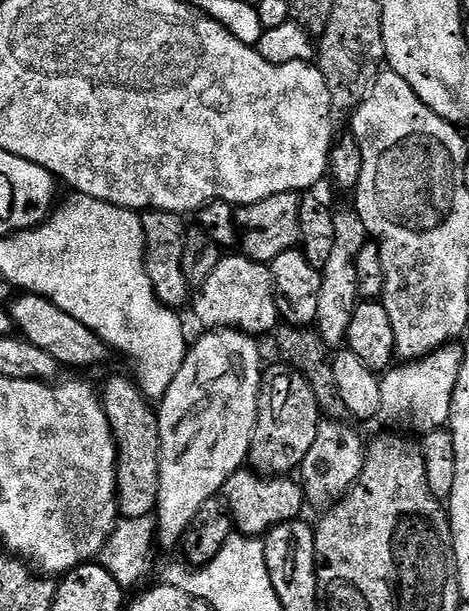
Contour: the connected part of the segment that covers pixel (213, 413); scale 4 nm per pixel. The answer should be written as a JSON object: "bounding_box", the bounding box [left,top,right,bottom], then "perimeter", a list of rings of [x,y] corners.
{"bounding_box":[155,329,261,544],"perimeter":[[[214,329],[202,332],[197,342],[185,354],[183,367],[175,375],[175,383],[167,387],[167,395],[156,410],[161,440],[159,463],[159,495],[155,520],[160,540],[176,544],[180,542],[191,519],[207,499],[218,496],[227,479],[249,459],[249,443],[257,422],[257,400],[261,394],[261,349],[248,333],[237,329]]]}

